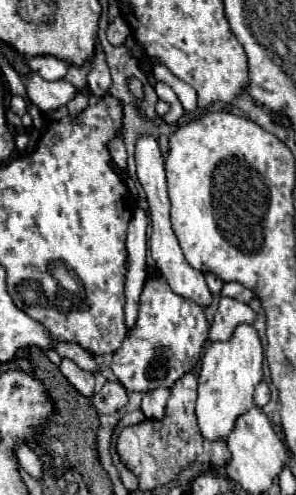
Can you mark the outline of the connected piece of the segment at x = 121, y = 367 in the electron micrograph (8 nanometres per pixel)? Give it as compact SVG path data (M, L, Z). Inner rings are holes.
M161 276L149 278L139 302L137 326L129 330L121 350L113 354L111 370L127 390L149 392L155 388L171 388L201 360L207 336L209 324L205 320L203 308L173 294Z

